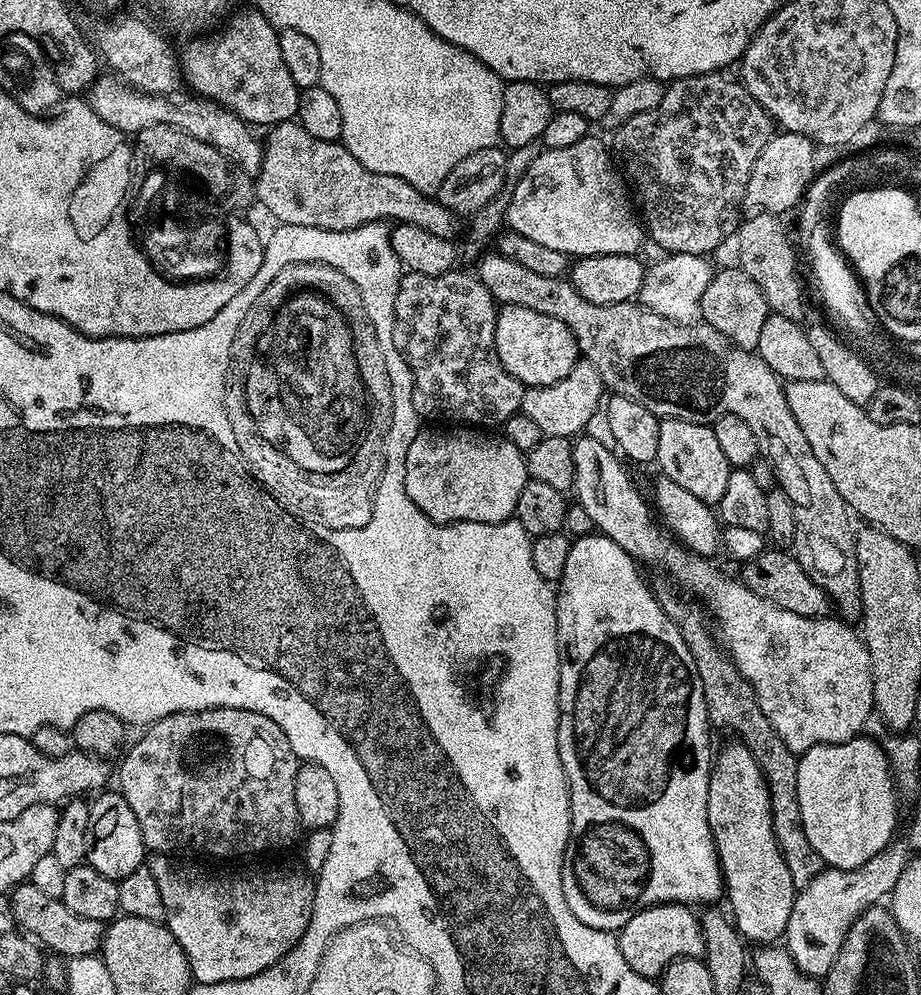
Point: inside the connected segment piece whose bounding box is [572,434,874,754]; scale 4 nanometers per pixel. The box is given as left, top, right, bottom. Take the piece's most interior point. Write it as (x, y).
(812, 676)

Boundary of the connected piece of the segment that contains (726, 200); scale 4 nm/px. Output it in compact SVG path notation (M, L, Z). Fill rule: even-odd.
M707 72L671 81L657 108L630 118L630 122L620 125L614 132L614 152L622 165L623 175L634 189L647 235L668 254L708 256L735 237L754 162L758 162L758 154L766 150L774 135L774 121L766 109L748 93L739 79L731 80L724 75L728 74Z

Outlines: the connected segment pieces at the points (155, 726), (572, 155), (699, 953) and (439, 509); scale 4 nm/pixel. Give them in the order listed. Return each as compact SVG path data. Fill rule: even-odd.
M207 708L201 712L179 712L156 720L143 729L144 737L123 753L124 761L120 764L120 795L130 802L134 818L142 830L144 847L152 854L177 854L176 852L197 852L200 856L213 856L216 860L232 860L235 856L260 856L263 852L284 852L292 848L302 836L302 825L298 818L298 802L294 802L294 782L298 758L286 738L286 734L270 718L250 710L237 708Z
M589 134L574 146L566 146L566 150L541 151L540 156L534 158L534 166L530 166L530 170L522 174L518 186L514 186L506 224L511 231L522 234L522 238L530 238L553 250L562 250L562 254L570 258L602 254L635 256L641 251L640 243L646 240L646 232L626 187L625 177L618 171L609 145L607 148L596 134Z
M655 904L636 912L618 933L622 958L630 962L630 970L649 978L659 978L670 962L687 956L703 957L704 931L700 916L686 904Z
M452 426L447 430L449 432L428 432L428 430L422 430L414 438L414 442L410 442L410 450L406 450L406 494L410 494L414 506L418 506L418 510L422 510L422 514L430 517L435 524L457 524L458 522L497 524L503 520L513 519L518 506L518 494L522 494L522 486L526 486L526 482L530 479L525 453L520 452L518 446L514 446L514 442L504 439L503 435L500 434L489 434L484 430L473 430L468 426Z

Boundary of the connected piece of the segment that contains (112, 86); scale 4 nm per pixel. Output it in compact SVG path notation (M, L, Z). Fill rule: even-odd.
M119 78L112 80L97 79L96 83L86 92L86 103L92 107L94 114L102 118L110 126L125 134L135 134L146 130L146 126L158 126L169 124L194 138L198 142L206 142L206 146L214 146L218 154L228 159L233 168L244 172L253 178L260 174L260 157L262 144L251 127L240 120L230 110L226 110L221 104L215 104L212 100L205 100L195 94L187 94L181 100L172 100L171 95L151 96L145 92L138 92L125 84Z

